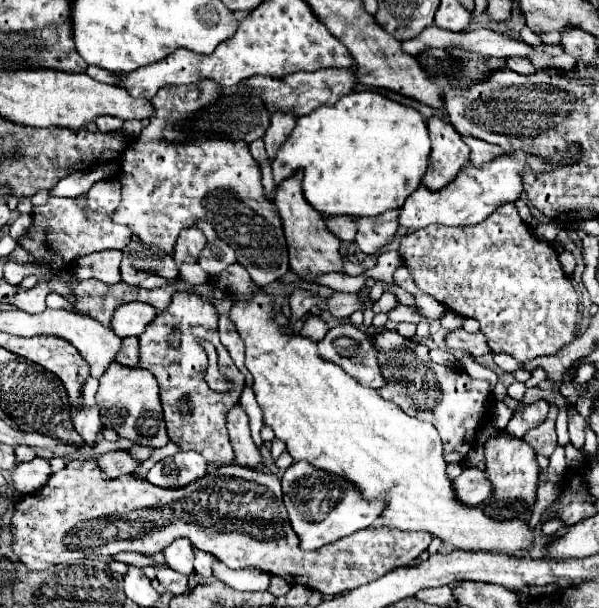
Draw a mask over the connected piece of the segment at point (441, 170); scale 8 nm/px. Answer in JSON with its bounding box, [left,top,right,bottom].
[422,116,470,192]

